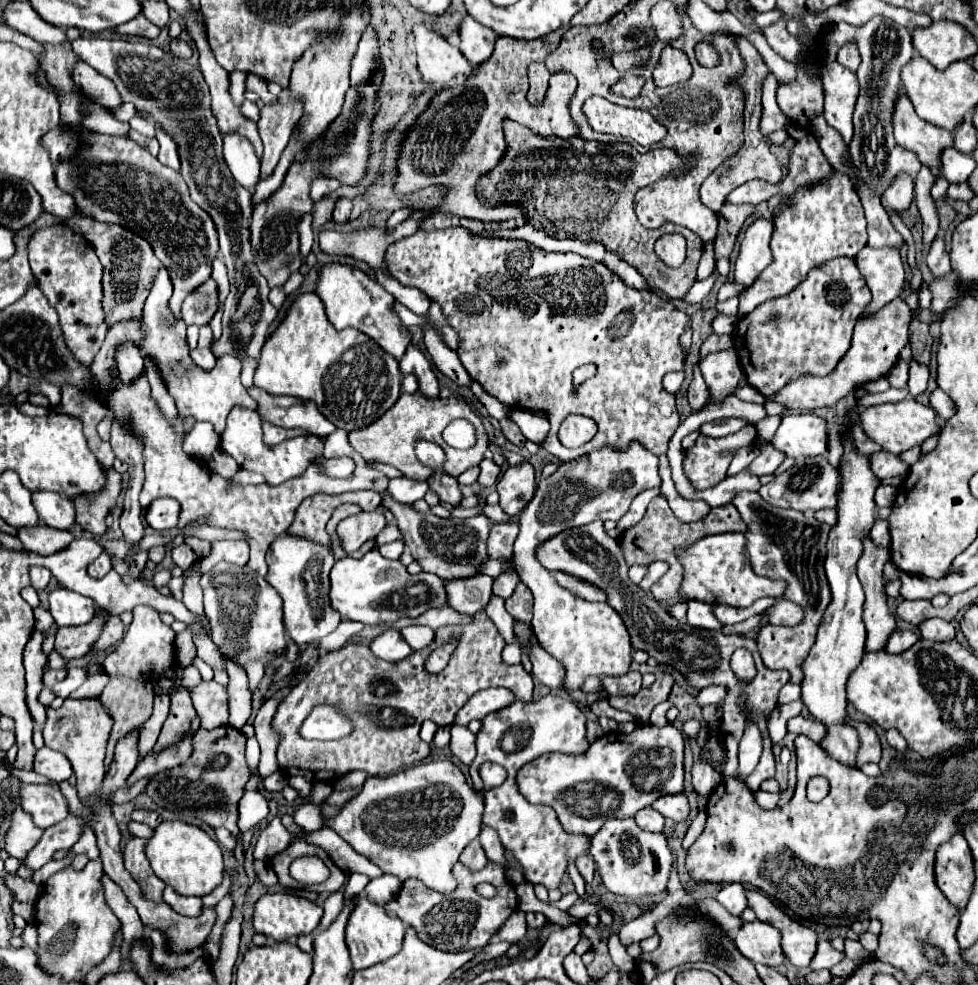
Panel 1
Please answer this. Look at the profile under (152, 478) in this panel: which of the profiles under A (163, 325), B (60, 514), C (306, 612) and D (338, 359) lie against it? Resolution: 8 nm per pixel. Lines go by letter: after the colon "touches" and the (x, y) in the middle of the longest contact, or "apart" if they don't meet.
A: touches (187, 416)
B: apart
C: touches (266, 552)
D: touches (342, 429)

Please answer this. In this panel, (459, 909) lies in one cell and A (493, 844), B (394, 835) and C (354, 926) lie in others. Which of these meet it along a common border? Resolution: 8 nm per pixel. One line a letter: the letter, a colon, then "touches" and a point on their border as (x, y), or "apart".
A: touches (497, 863)
B: touches (431, 887)
C: touches (394, 916)

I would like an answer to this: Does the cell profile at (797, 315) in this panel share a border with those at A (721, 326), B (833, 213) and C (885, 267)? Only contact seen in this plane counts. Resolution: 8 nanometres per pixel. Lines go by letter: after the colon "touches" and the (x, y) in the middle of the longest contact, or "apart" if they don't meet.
A: touches (734, 326)
B: touches (798, 284)
C: touches (866, 285)

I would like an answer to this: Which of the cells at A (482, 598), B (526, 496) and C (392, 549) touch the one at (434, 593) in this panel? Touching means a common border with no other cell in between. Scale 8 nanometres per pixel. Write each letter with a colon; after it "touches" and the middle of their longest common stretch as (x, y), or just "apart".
A: touches (444, 591)
B: apart
C: touches (385, 557)

